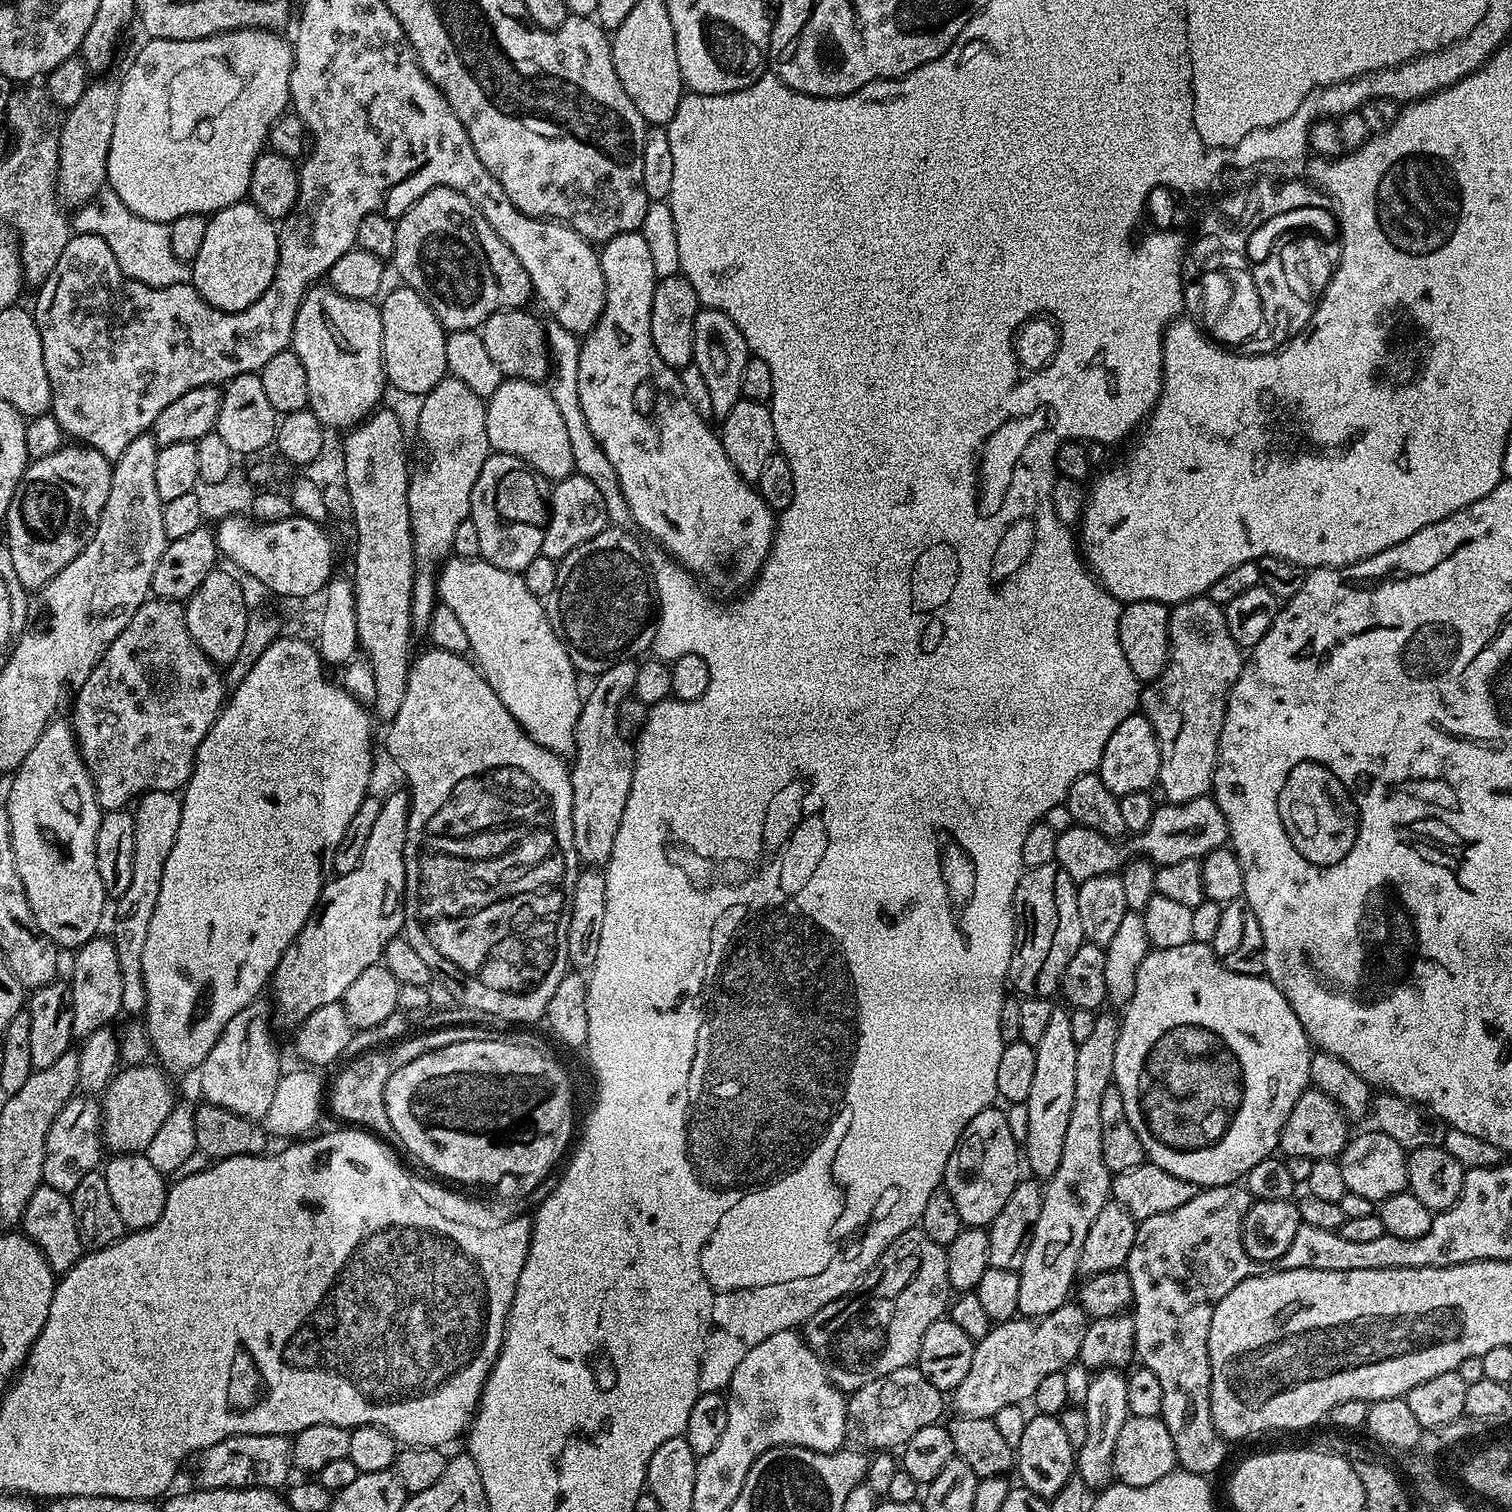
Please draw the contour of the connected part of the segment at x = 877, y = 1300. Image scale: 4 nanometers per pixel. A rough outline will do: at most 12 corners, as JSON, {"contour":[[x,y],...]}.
{"contour":[[917,1226],[802,1325],[851,1394],[919,1361],[950,1308],[947,1247]]}

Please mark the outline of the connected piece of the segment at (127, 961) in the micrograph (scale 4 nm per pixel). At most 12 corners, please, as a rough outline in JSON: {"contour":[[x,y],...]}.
{"contour":[[145,793],[133,816],[133,877],[110,939],[121,1011],[143,1015],[143,947],[181,821],[181,799]]}

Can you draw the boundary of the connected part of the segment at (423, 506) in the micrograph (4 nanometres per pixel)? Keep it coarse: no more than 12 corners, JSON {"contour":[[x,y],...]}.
{"contour":[[445,375],[419,404],[412,627],[469,519],[490,449],[485,397]]}

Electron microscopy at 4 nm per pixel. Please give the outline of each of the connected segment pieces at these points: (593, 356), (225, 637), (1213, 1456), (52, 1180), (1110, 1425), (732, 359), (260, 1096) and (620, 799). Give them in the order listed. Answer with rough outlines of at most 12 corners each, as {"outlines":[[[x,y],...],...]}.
{"outlines":[[[642,232],[603,241],[578,402],[631,523],[739,593],[777,517],[650,338]],[[213,570],[186,601],[193,642],[227,666],[245,641],[250,605]],[[1240,1182],[1137,1223],[1136,1356],[1177,1465],[1230,1448],[1210,1414],[1210,1318],[1257,1275]],[[76,1094],[46,1134],[43,1183],[70,1194],[97,1171],[100,1100]],[[1093,1375],[1082,1405],[1087,1433],[1075,1475],[1087,1488],[1113,1483],[1114,1445],[1126,1426],[1128,1380]],[[701,307],[693,361],[712,415],[741,400],[746,338],[726,314]],[[269,1001],[238,1010],[198,1069],[207,1103],[263,1121],[282,1075]],[[639,663],[597,675],[575,724],[574,844],[602,868],[633,782],[619,713]]]}

